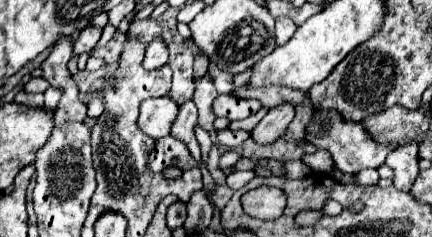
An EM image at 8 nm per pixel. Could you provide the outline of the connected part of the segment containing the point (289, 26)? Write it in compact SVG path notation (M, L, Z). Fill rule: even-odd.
M279 18L275 20L275 36L277 36L277 44L285 44L293 34L295 34L297 26L287 20L287 18Z

